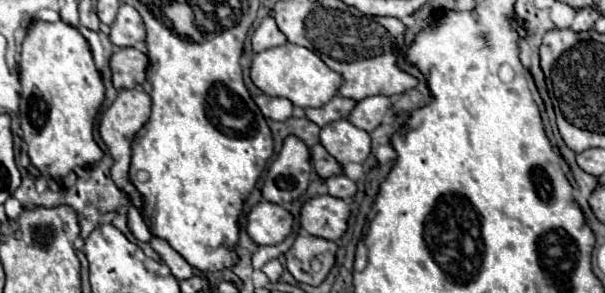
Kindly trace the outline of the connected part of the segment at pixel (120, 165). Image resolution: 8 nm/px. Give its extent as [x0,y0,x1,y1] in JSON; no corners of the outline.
[99,89,151,209]

